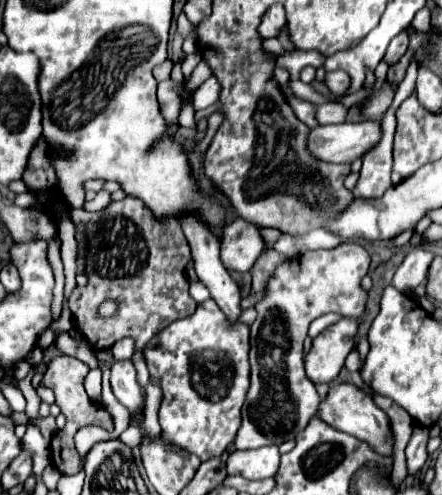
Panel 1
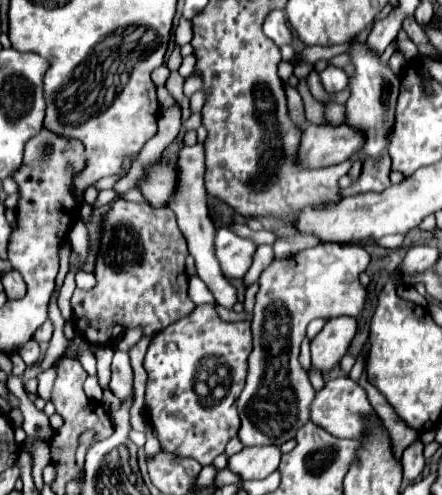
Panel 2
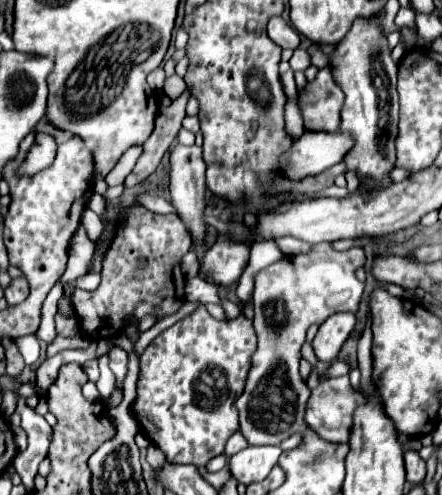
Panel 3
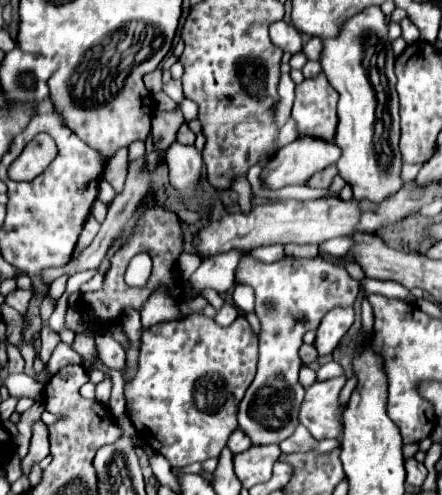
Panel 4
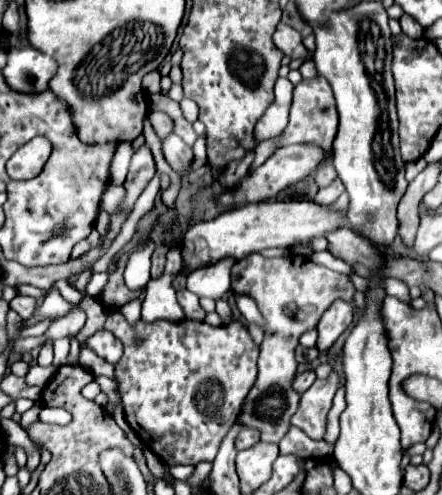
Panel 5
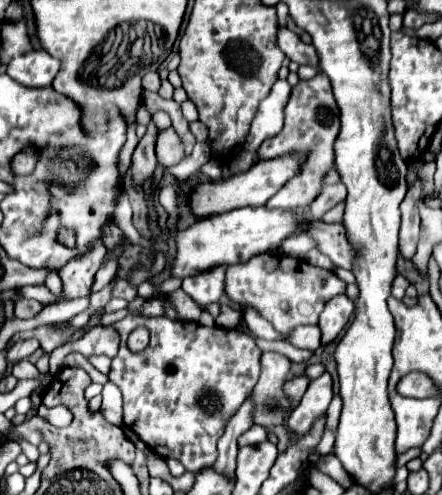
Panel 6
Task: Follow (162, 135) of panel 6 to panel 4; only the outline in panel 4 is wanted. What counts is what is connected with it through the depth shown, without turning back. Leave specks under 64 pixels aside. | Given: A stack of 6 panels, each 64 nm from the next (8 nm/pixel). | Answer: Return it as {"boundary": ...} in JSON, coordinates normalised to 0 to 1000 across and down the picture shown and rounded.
{"boundary":[[[389,287],[376,303],[376,331],[385,339],[385,372],[416,400],[439,400],[448,392],[452,343],[462,335],[452,307],[439,295]]]}

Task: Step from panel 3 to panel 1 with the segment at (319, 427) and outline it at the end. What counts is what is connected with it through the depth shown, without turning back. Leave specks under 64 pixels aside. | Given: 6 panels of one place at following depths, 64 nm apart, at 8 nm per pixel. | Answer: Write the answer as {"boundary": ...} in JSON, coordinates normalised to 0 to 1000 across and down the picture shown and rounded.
{"boundary":[[[747,776],[738,804],[724,808],[724,816],[719,816],[715,840],[729,853],[738,853],[742,861],[751,861],[756,869],[833,893],[846,913],[855,913],[864,921],[887,917],[887,889],[878,885],[882,881],[878,840],[842,812],[842,800],[828,788],[805,784],[801,776]]]}

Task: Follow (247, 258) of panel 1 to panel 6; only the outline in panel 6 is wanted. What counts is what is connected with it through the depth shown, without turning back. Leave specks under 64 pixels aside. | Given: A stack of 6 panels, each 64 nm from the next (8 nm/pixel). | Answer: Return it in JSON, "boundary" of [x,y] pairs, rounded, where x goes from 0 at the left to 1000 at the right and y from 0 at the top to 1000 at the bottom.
{"boundary":[[[489,537],[443,558],[416,562],[412,586],[462,626],[471,614],[493,610],[507,594],[507,541],[511,537]]]}

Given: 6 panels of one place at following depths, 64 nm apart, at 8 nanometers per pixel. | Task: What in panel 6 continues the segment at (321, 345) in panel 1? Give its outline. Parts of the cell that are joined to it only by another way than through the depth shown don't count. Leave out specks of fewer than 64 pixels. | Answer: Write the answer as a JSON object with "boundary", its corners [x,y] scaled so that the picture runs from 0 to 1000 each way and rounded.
{"boundary":[[[765,594],[747,602],[724,634],[724,667],[729,667],[729,695],[751,691],[792,651],[801,630],[801,610],[783,594]]]}

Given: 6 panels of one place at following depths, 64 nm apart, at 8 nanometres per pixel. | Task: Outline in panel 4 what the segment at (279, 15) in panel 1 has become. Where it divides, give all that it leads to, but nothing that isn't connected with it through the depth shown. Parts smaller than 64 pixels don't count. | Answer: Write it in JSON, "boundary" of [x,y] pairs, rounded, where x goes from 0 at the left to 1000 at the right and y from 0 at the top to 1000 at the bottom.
{"boundary":[[[643,40],[615,48],[615,57],[611,57],[611,77],[615,77],[615,85],[620,85],[629,97],[638,97],[643,105],[674,109],[674,105],[683,101],[683,73],[679,73],[679,65],[674,65],[665,53],[647,48]]]}

